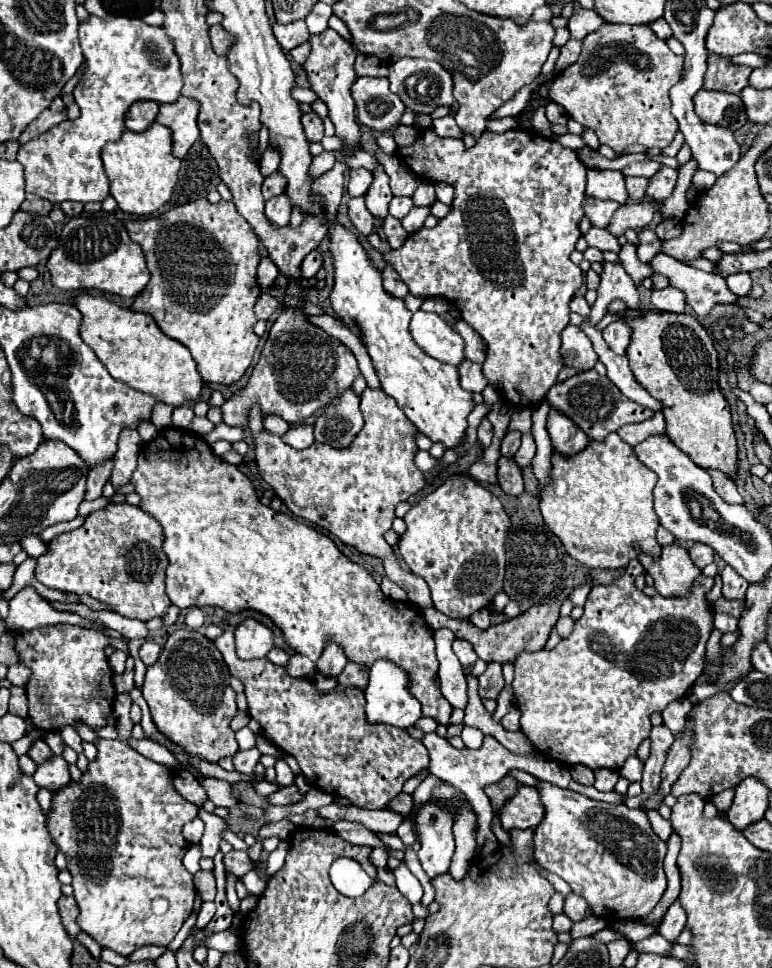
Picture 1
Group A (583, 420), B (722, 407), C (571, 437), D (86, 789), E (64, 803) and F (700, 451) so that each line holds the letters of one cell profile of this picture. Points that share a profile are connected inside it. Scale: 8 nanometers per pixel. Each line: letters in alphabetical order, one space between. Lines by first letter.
A
B F
C
D E

